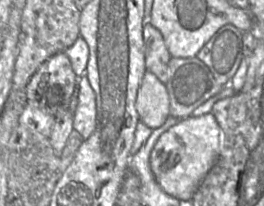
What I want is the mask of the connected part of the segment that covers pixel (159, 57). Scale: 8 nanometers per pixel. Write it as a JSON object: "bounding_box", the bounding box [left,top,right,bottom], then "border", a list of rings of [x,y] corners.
{"bounding_box":[143,23,170,83],"border":[[[151,23],[143,27],[146,70],[152,72],[162,83],[168,80],[170,53],[161,32]]]}

